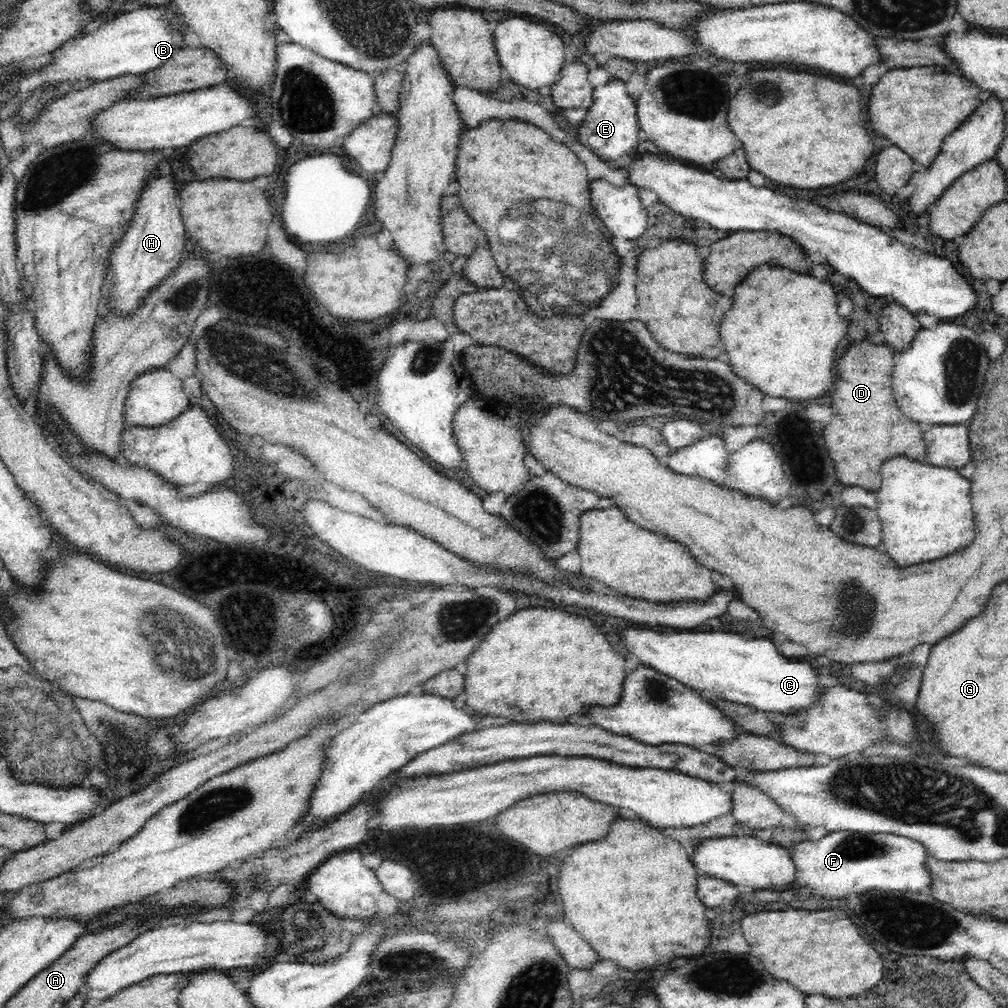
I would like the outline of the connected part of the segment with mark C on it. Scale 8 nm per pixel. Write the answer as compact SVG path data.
M626 628L622 632L624 646L628 652L634 652L634 656L640 660L640 666L652 667L652 670L660 674L668 675L677 682L700 691L702 697L710 699L714 706L727 714L738 730L746 733L773 737L778 739L777 726L768 716L770 712L792 713L801 707L807 707L817 697L821 688L818 683L820 672L812 668L808 662L798 662L782 656L772 640L766 638L742 638L740 634L730 632L676 632L676 634L660 634L652 630L638 630L638 628Z

